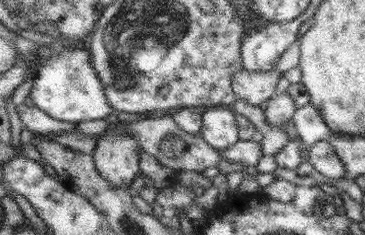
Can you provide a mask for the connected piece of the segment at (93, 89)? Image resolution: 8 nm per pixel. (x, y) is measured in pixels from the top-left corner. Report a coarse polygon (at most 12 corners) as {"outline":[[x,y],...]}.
{"outline":[[65,48],[36,73],[29,97],[59,120],[106,119],[90,50]]}

